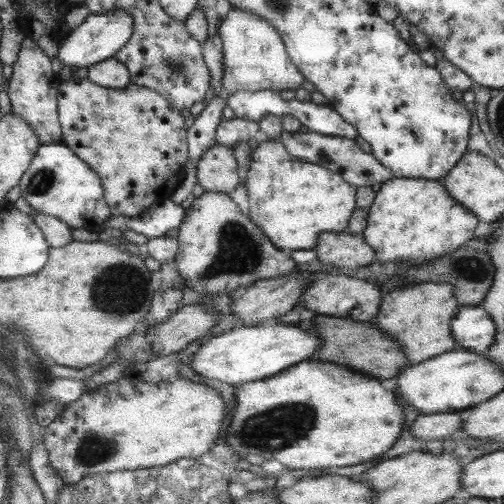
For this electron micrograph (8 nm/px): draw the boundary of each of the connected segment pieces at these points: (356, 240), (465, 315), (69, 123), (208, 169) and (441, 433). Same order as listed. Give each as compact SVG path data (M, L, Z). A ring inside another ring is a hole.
M345 232L339 234L321 234L314 246L316 261L320 268L335 268L342 271L357 270L360 266L367 267L377 259L375 251L371 249L361 235Z
M480 305L458 307L450 322L457 348L485 355L494 344L497 327Z
M65 73L65 77L61 83L58 96L58 109L59 109L59 121L63 127L63 144L70 146L75 151L75 154L79 155L83 161L87 162L97 174L102 178L103 187L105 187L105 195L107 203L111 207L111 212L117 216L129 216L129 218L135 218L140 216L143 211L149 209L151 204L159 204L163 200L167 201L174 193L174 190L178 188L178 184L181 182L181 176L183 176L183 164L187 162L187 144L186 141L186 120L181 116L179 110L173 107L170 102L167 102L163 97L159 96L153 90L137 86L131 82L127 88L105 88L99 86L91 79L73 79L68 73Z
M215 143L196 164L196 182L204 192L229 194L242 181L234 151Z
M453 411L419 415L413 422L410 432L421 441L441 441L450 434L462 430L462 413Z

